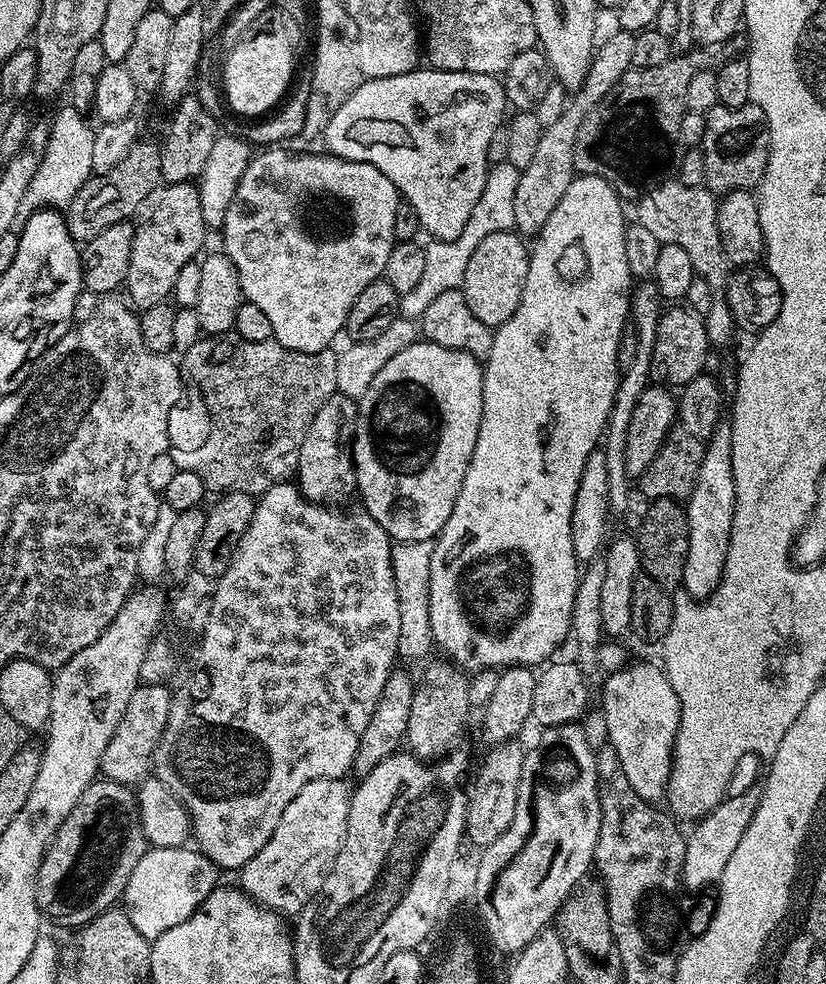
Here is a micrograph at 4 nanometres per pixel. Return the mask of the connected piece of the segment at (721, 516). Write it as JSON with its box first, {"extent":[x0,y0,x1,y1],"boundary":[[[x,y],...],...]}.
{"extent":[683,422,734,598],"boundary":[[[721,422],[707,440],[702,454],[702,466],[698,466],[698,478],[694,490],[688,495],[688,553],[684,567],[683,591],[697,598],[707,598],[716,591],[730,542],[730,530],[734,522],[734,458],[732,457],[732,425]]]}

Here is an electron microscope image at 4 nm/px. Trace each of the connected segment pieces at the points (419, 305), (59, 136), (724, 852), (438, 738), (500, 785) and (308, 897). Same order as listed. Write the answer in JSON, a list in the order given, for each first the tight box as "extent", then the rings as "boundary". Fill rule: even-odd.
[{"extent":[399,163,521,321],"boundary":[[[502,163],[491,165],[488,169],[486,186],[482,186],[482,198],[474,202],[474,210],[468,212],[466,226],[462,226],[462,234],[453,240],[432,240],[423,245],[426,254],[426,271],[423,272],[418,286],[414,290],[403,293],[400,296],[399,315],[405,320],[419,321],[422,310],[438,298],[445,290],[463,289],[466,278],[466,262],[470,262],[470,254],[474,254],[478,242],[490,238],[490,234],[510,232],[515,229],[514,222],[514,194],[517,193],[517,185],[521,169],[513,164]]]},{"extent":[17,106,96,226],"boundary":[[[71,106],[63,107],[58,109],[56,117],[50,120],[48,145],[38,166],[38,174],[34,174],[30,186],[26,186],[26,194],[22,194],[22,206],[18,206],[17,225],[22,226],[41,208],[67,209],[74,194],[78,194],[78,190],[82,190],[84,183],[94,175],[91,158],[96,128],[84,121],[85,113]],[[55,188],[56,192],[52,192]]]},{"extent":[680,792,760,888],"boundary":[[[748,792],[745,796],[729,794],[724,797],[723,802],[714,806],[706,815],[691,825],[692,833],[687,833],[684,845],[684,865],[680,871],[680,879],[685,888],[708,888],[719,885],[722,878],[722,870],[726,870],[726,862],[730,862],[738,842],[742,842],[742,834],[746,834],[746,826],[754,818],[754,810],[760,801],[760,792]]]},{"extent":[406,661,472,760],"boundary":[[[441,661],[425,670],[424,680],[417,685],[410,704],[406,744],[413,755],[423,760],[436,760],[453,751],[472,712],[469,679],[454,664]]]},{"extent":[464,739,525,850],"boundary":[[[519,739],[510,740],[506,744],[491,747],[488,757],[480,766],[476,781],[470,784],[468,792],[468,809],[464,830],[467,839],[477,844],[477,849],[483,850],[490,846],[514,822],[514,806],[518,802],[518,786],[522,778],[525,749],[520,749]]]},{"extent":[240,777,353,916],"boundary":[[[343,777],[314,779],[302,786],[282,812],[270,841],[240,869],[241,891],[282,916],[299,915],[320,893],[344,845],[353,787]]]}]

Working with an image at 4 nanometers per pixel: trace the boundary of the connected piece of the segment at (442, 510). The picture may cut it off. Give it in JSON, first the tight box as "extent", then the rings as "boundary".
{"extent":[352,339,484,542],"boundary":[[[417,339],[416,343],[406,346],[378,374],[374,382],[370,382],[370,390],[362,394],[356,410],[356,435],[352,442],[352,463],[356,466],[356,492],[360,496],[359,503],[386,530],[393,541],[418,542],[432,540],[439,536],[442,526],[446,526],[446,518],[454,510],[454,502],[458,502],[458,494],[462,490],[462,482],[466,478],[466,470],[470,466],[470,458],[474,454],[474,446],[478,442],[478,430],[482,426],[482,394],[484,393],[484,370],[481,361],[475,360],[462,350],[450,350],[446,346],[431,344],[429,340]]]}

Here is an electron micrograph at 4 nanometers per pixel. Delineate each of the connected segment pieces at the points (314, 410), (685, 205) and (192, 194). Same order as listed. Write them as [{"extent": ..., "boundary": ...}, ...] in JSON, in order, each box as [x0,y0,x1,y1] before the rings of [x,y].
[{"extent":[168,334,337,494],"boundary":[[[225,334],[223,336],[201,335],[200,340],[194,342],[194,346],[190,346],[190,350],[186,350],[179,357],[182,406],[172,408],[168,415],[168,447],[177,469],[185,468],[194,474],[198,474],[198,478],[202,478],[205,489],[212,491],[213,488],[216,494],[227,492],[262,494],[273,484],[283,481],[287,477],[284,475],[287,472],[289,475],[293,471],[296,454],[300,451],[300,443],[310,426],[310,422],[314,422],[314,414],[318,414],[322,402],[326,402],[326,398],[330,398],[336,392],[337,353],[335,351],[331,352],[332,350],[331,347],[326,346],[321,352],[299,352],[282,346],[274,338],[266,342],[246,342],[246,338],[235,334]]]},{"extent":[638,182,730,286],"boundary":[[[664,182],[659,187],[651,188],[639,197],[640,216],[638,223],[646,226],[650,234],[661,244],[682,246],[690,257],[690,266],[696,274],[708,280],[713,286],[727,285],[730,279],[730,265],[726,250],[722,250],[722,238],[716,225],[717,197],[707,188],[687,188],[679,182]]]},{"extent":[124,182,206,310],"boundary":[[[192,182],[161,187],[155,197],[156,205],[149,210],[148,217],[136,224],[134,242],[130,246],[130,268],[124,279],[126,296],[133,309],[143,310],[165,303],[172,295],[178,270],[201,255],[206,229],[202,204],[198,202],[199,193],[199,187]]]}]

